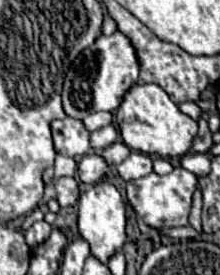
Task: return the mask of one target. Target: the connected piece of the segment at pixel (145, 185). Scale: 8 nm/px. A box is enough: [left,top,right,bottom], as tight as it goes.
[126,167,198,227]

